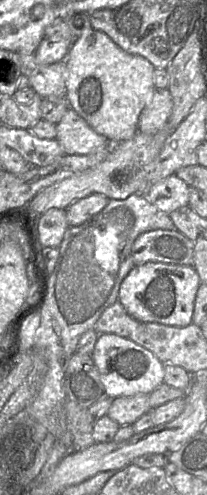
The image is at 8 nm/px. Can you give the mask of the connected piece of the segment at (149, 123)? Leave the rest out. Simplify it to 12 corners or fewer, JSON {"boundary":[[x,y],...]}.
{"boundary":[[156,89],[142,110],[138,131],[155,134],[172,113],[168,89]]}

